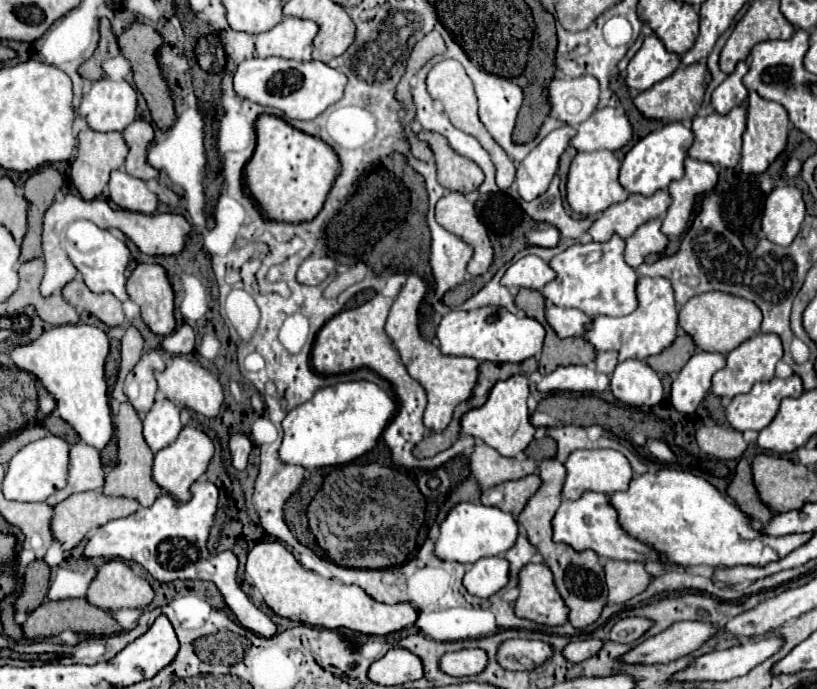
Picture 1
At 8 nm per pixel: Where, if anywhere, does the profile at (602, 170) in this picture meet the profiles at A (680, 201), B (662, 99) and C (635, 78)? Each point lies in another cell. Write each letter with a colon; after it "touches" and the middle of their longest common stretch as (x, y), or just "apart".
A: apart
B: apart
C: apart

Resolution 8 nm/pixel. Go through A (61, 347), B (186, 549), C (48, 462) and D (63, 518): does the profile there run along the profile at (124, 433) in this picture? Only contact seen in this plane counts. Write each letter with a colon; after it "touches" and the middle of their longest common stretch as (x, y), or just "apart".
A: touches (114, 425)
B: touches (153, 501)
C: apart
D: touches (122, 497)

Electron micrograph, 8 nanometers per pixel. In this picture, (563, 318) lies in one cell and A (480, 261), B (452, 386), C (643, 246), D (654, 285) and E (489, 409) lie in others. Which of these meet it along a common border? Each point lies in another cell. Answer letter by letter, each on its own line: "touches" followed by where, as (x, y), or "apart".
A: apart
B: apart
C: apart
D: touches (588, 328)
E: apart

